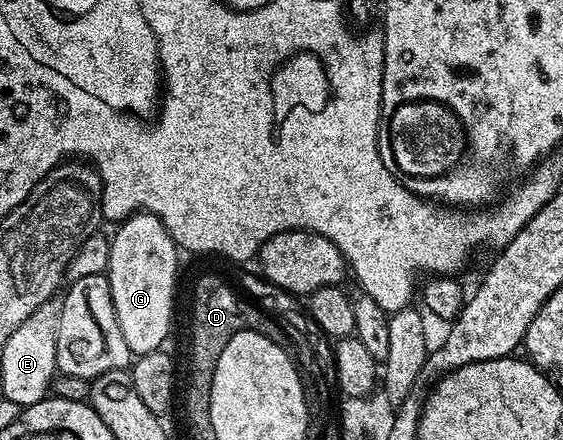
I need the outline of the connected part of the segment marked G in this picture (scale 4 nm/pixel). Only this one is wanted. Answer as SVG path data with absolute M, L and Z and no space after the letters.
M140 211L128 217L117 228L109 241L110 262L106 275L122 336L137 357L157 352L164 346L174 310L180 250L160 217L148 212Z

